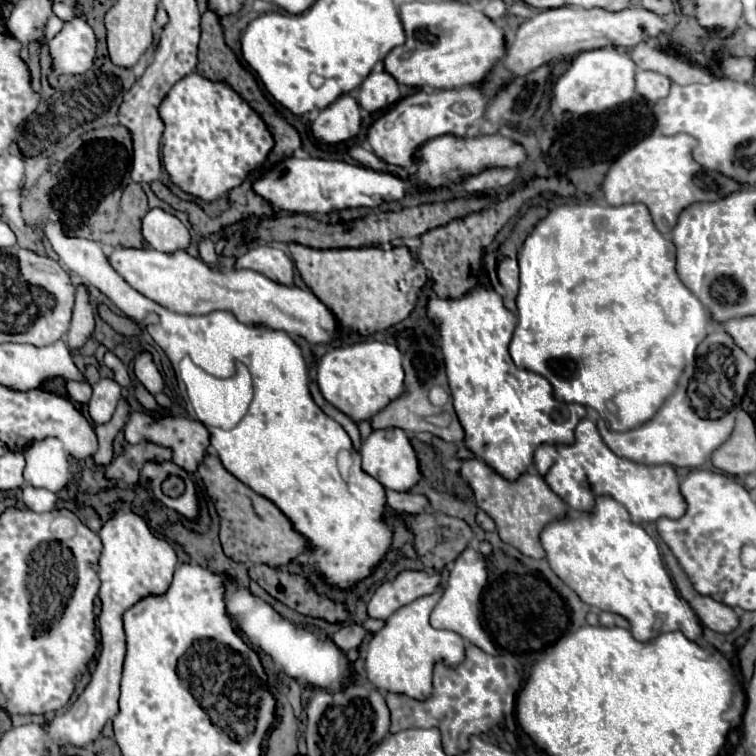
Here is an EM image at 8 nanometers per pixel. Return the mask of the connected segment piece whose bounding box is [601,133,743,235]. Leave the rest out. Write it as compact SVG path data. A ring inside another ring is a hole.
M649 135L641 143L625 151L607 171L601 191L609 205L645 203L651 211L655 227L669 235L677 223L677 215L695 201L713 201L729 195L729 191L743 189L741 185L725 179L725 175L707 171L693 161L691 149L695 139L691 135Z

